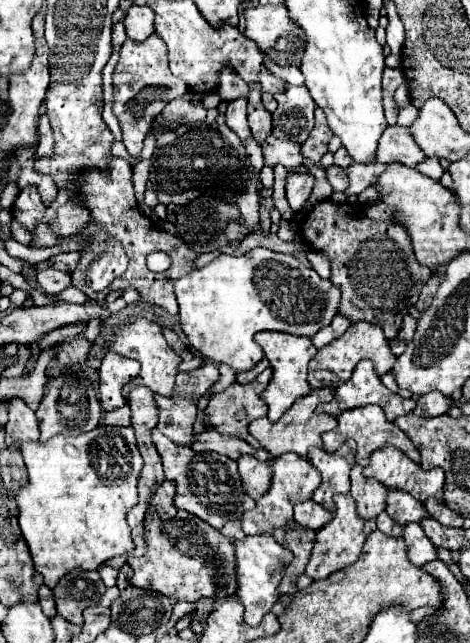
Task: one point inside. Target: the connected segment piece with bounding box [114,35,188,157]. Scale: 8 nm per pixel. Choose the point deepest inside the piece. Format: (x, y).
(143, 84)

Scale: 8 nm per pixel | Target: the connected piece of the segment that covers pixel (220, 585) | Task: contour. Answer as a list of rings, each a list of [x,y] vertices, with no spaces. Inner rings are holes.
[[[164,481],[150,499],[144,531],[148,553],[140,559],[128,559],[128,565],[134,569],[132,585],[188,603],[196,603],[206,597],[224,599],[236,595],[234,541],[192,513],[176,509],[174,495],[174,481]]]

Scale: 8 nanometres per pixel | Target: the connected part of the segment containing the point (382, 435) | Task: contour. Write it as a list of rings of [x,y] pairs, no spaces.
[[[366,405],[366,407],[356,407],[356,409],[350,409],[350,411],[344,411],[340,415],[340,421],[338,421],[338,427],[324,433],[322,435],[322,441],[324,441],[324,449],[328,453],[334,453],[342,447],[342,443],[346,439],[354,439],[358,443],[358,455],[356,455],[356,461],[360,467],[366,467],[368,461],[370,461],[370,455],[386,445],[392,445],[392,447],[398,447],[402,453],[406,453],[414,463],[420,463],[420,453],[418,449],[414,447],[414,443],[408,439],[408,435],[404,431],[400,431],[394,423],[388,423],[388,419],[384,417],[384,411],[376,405]]]

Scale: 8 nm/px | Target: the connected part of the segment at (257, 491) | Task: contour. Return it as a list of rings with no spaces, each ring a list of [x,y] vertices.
[[[242,455],[238,459],[238,469],[246,493],[252,499],[260,499],[262,493],[268,491],[268,485],[272,481],[272,471],[268,469],[268,461],[262,463],[252,455]]]

